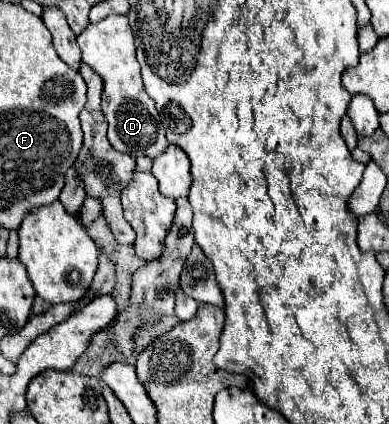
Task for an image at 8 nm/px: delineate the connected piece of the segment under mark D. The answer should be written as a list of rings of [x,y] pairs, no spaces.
[[[109,16],[97,24],[89,24],[79,36],[77,44],[83,52],[83,62],[93,68],[103,78],[101,92],[101,110],[109,122],[109,142],[115,150],[127,152],[129,156],[149,156],[155,158],[161,154],[169,142],[155,110],[153,100],[147,98],[141,80],[141,66],[135,58],[133,32],[129,28],[127,16]]]

